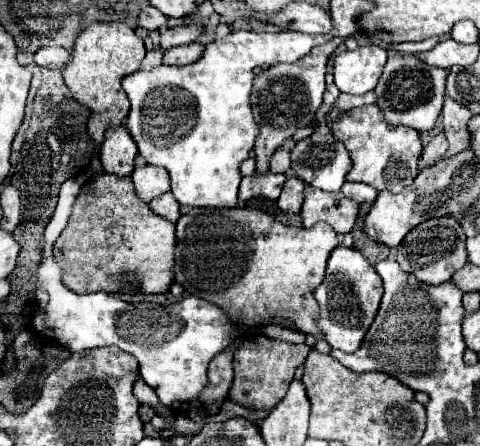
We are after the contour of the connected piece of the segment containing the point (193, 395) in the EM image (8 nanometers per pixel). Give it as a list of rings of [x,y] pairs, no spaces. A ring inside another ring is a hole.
[[[50,248],[42,250],[38,278],[50,296],[46,326],[54,330],[56,340],[64,348],[82,352],[114,344],[124,352],[130,352],[140,364],[144,382],[152,386],[160,402],[172,410],[182,404],[200,406],[200,392],[208,386],[208,362],[240,332],[218,306],[196,296],[188,296],[182,302],[168,306],[154,306],[150,302],[124,302],[106,292],[80,295],[66,290],[66,286],[60,284],[60,266]]]

